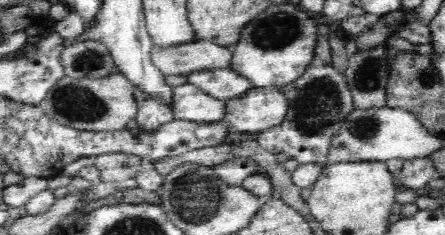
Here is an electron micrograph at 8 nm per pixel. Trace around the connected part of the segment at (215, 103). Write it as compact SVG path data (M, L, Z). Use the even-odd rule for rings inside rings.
M190 84L174 86L170 93L170 107L175 119L199 124L215 124L222 120L225 102Z

